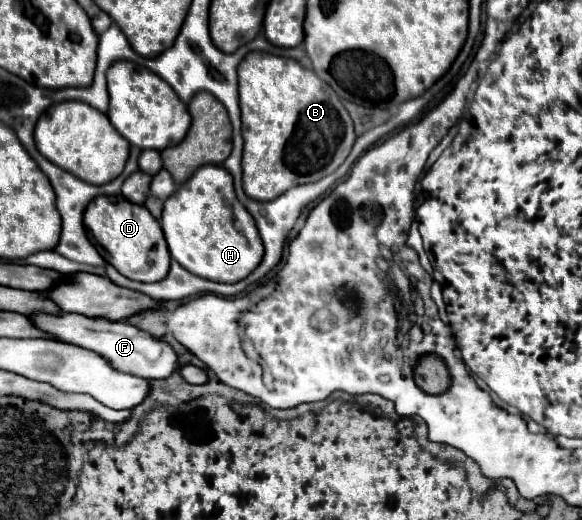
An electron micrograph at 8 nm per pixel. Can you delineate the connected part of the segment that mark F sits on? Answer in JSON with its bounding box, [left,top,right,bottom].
[29,313,177,379]

